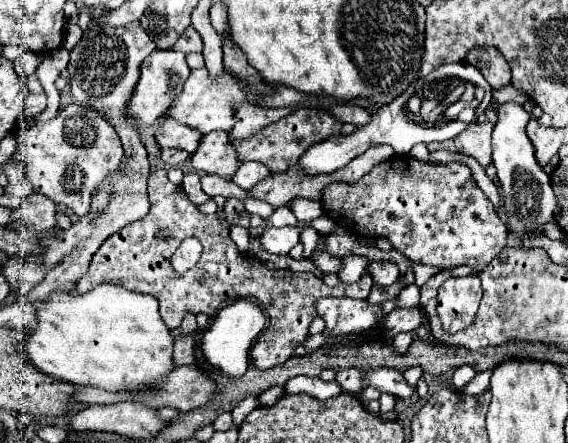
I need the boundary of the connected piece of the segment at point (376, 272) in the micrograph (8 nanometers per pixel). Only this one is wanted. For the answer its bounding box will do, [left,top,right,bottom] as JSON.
[368,261,400,287]

